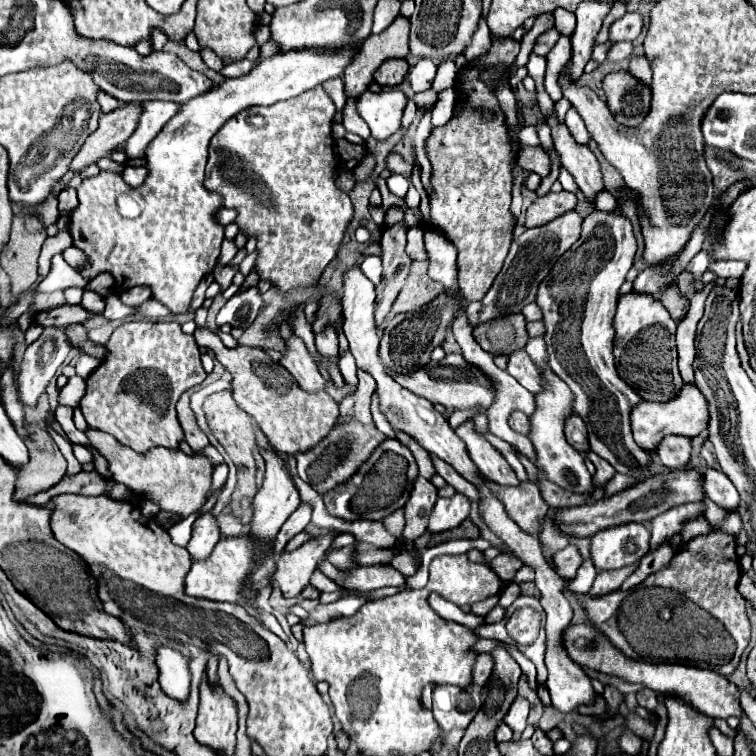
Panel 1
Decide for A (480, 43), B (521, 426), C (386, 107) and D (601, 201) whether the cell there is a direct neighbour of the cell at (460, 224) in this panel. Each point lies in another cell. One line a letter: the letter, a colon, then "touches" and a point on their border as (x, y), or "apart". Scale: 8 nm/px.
A: touches (485, 52)
B: apart
C: apart
D: apart

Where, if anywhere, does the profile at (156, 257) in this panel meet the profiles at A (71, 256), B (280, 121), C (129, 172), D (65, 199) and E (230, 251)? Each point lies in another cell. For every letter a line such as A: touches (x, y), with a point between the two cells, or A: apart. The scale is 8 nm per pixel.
A: touches (83, 253)
B: touches (266, 105)
C: touches (129, 184)
D: touches (77, 202)
E: touches (220, 250)

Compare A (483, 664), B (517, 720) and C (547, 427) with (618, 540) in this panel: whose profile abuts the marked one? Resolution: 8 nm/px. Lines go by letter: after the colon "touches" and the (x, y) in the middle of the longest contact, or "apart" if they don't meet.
A: apart
B: apart
C: apart

